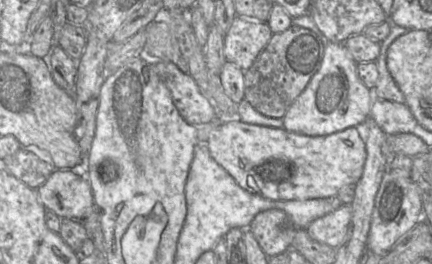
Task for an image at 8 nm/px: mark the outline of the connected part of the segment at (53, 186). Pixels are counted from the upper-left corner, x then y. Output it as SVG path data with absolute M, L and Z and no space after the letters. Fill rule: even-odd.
M56 169L37 192L45 209L61 219L83 221L95 210L90 183L81 169Z

